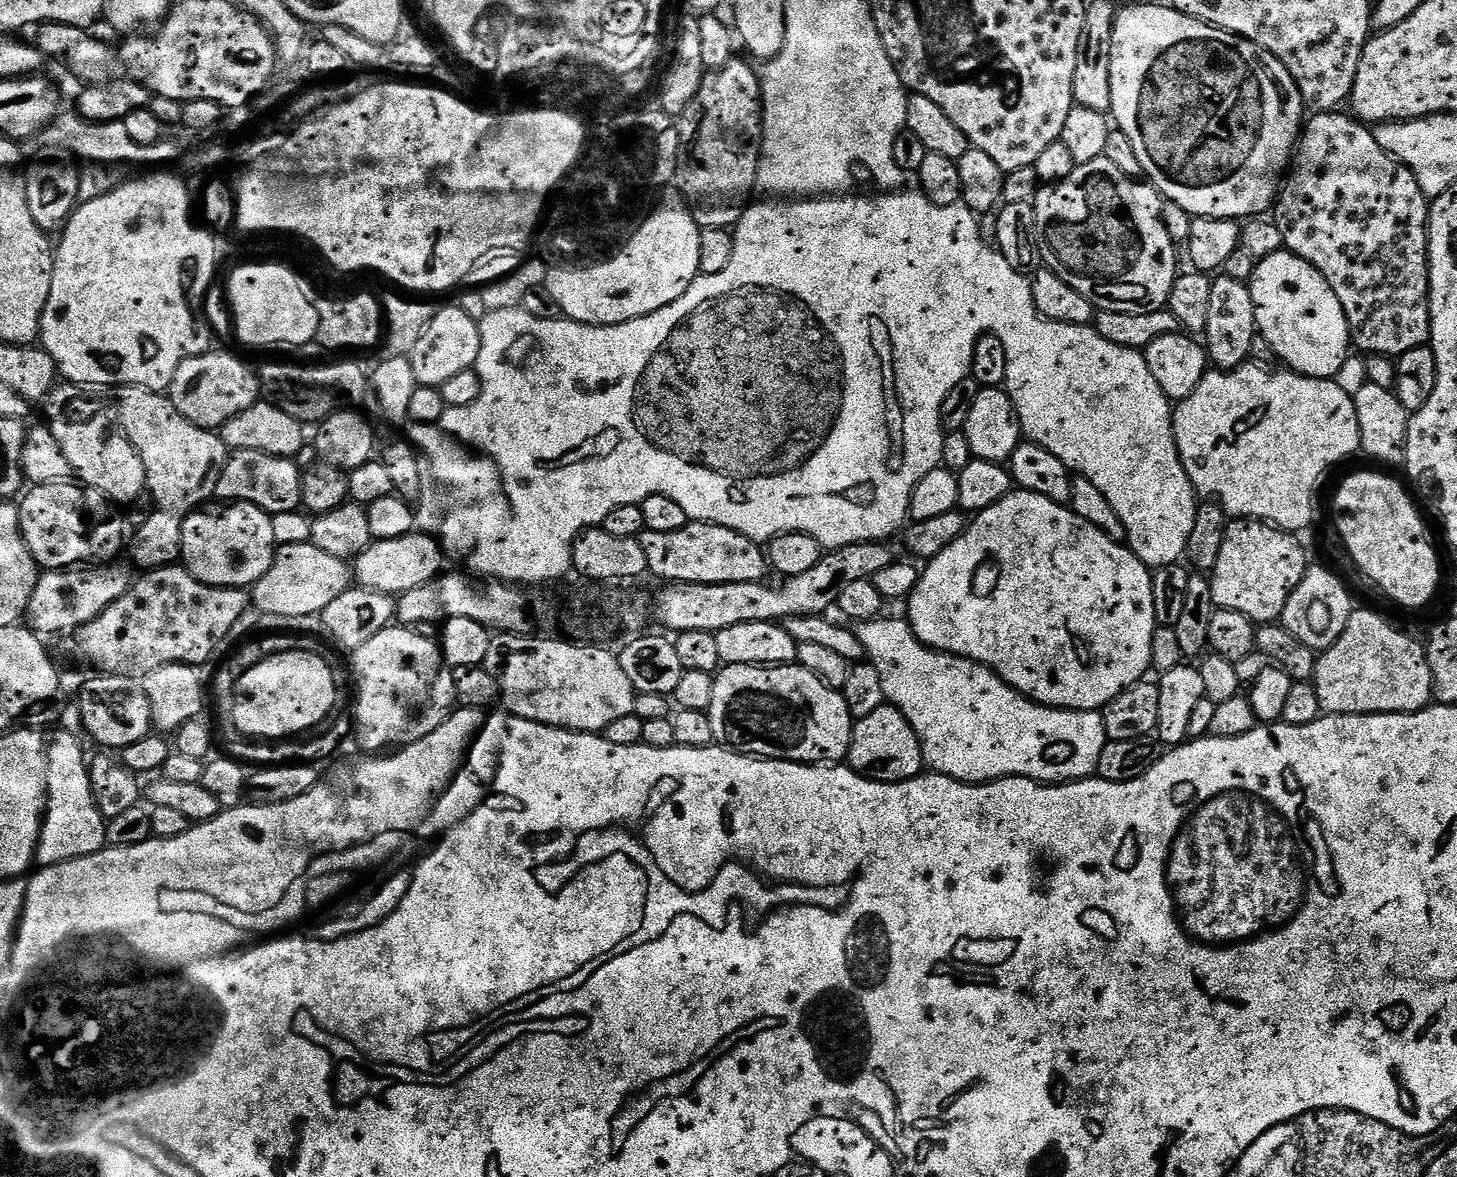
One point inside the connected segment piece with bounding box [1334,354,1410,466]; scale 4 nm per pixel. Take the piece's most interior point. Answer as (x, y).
(1383, 422)

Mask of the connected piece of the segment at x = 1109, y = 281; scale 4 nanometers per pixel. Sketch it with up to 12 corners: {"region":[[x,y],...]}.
{"region":[[1110,158],[1034,201],[1043,267],[1093,309],[1168,307],[1178,244]]}

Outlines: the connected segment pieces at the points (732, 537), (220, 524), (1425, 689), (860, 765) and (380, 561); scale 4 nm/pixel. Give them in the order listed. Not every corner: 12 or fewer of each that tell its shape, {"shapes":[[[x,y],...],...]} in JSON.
{"shapes":[[[689,522],[639,537],[648,572],[673,584],[761,582],[765,549]],[[253,504],[197,510],[180,560],[216,588],[247,589],[276,558]],[[1353,611],[1319,653],[1322,713],[1420,712],[1427,651]],[[887,702],[853,723],[846,764],[883,784],[926,768],[911,722]],[[434,537],[373,542],[354,580],[375,592],[409,592],[441,575]]]}

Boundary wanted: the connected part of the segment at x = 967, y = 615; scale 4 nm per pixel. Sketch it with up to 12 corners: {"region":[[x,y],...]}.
{"region":[[1013,490],[923,565],[927,648],[1048,708],[1152,667],[1152,572]]}

